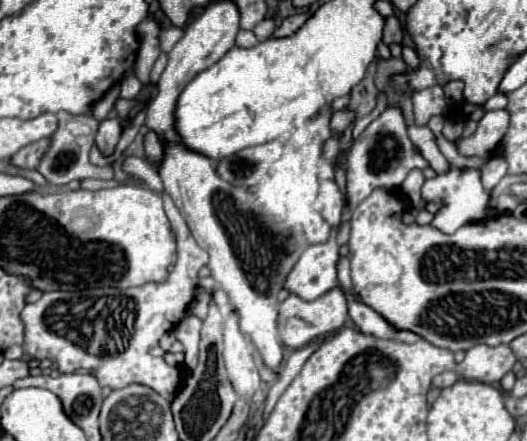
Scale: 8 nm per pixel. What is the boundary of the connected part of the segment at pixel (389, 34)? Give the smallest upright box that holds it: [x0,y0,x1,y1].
[383,17,403,45]

